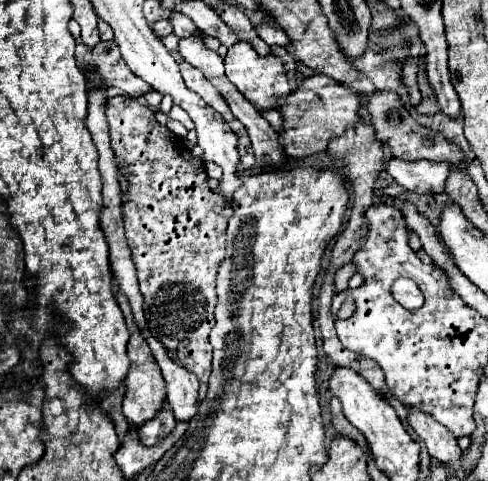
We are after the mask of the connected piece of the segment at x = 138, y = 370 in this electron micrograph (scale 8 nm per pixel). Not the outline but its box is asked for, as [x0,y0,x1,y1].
[116,291,166,427]

